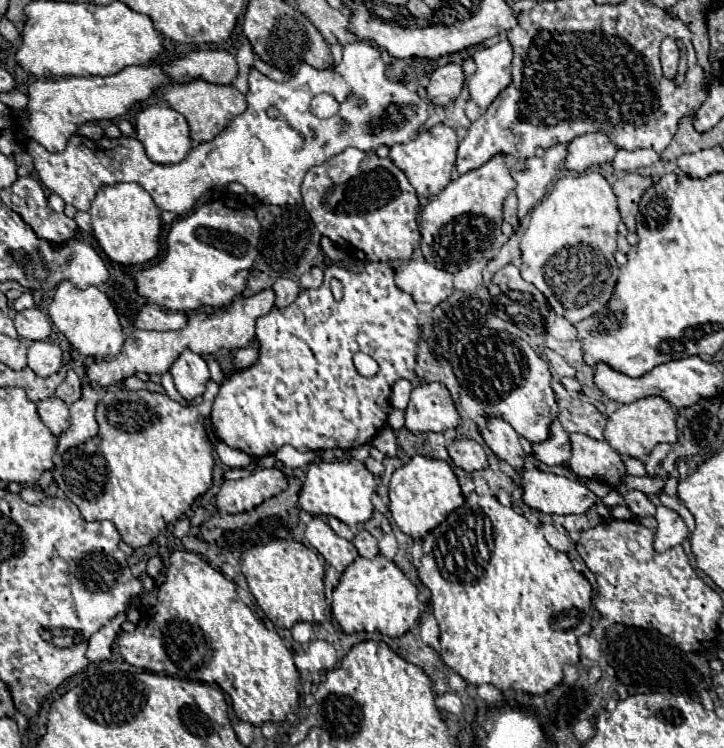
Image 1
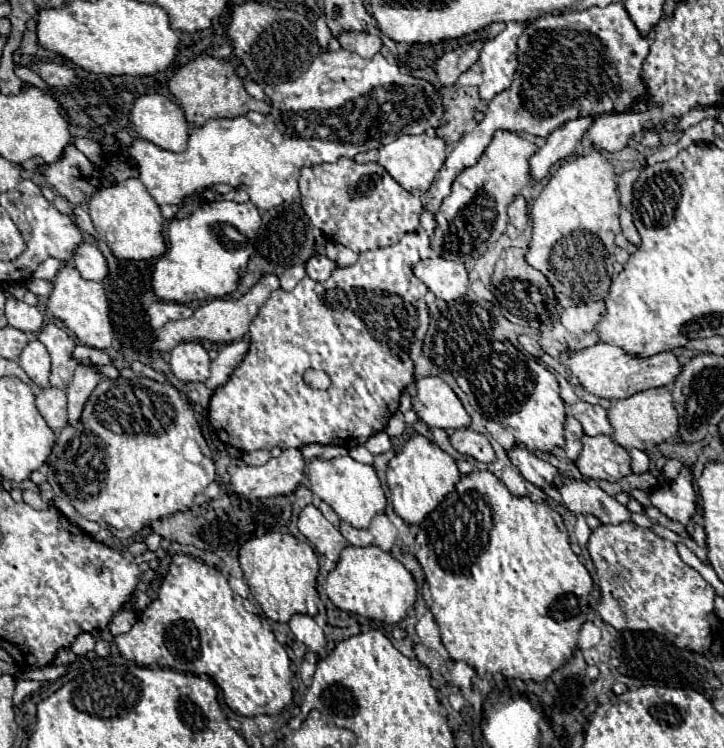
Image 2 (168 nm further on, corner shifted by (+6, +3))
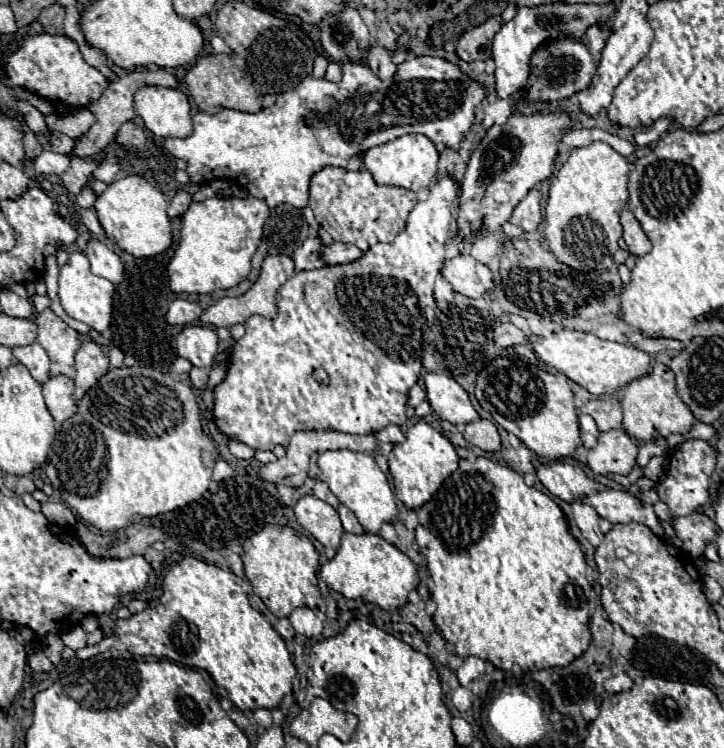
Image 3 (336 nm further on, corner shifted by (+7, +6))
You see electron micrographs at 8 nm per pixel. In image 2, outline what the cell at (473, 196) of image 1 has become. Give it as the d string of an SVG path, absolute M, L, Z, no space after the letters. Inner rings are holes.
M497 130L479 162L455 178L451 194L439 208L439 228L433 236L433 246L443 252L443 258L469 262L475 250L485 242L493 244L505 232L509 204L525 186L533 184L533 178L529 176L529 158L533 152L537 152L537 146L525 136Z

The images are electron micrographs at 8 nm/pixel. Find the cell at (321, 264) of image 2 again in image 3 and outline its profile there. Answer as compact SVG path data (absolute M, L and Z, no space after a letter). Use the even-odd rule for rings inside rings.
M332 243L330 247L322 249L322 261L326 265L340 265L340 263L350 263L356 261L362 255L360 249L354 245L344 245L344 243Z

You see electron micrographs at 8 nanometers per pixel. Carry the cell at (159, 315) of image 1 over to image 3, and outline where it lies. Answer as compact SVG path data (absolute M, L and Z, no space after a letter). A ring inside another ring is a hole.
M174 299L164 315L168 325L188 325L198 321L200 313L204 309L200 307L200 303L192 303L192 301L184 301L184 299Z

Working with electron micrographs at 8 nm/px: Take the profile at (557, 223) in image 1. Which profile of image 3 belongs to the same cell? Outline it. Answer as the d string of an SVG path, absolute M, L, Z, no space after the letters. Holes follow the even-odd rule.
M592 143L588 147L574 149L566 163L562 163L560 169L554 171L554 177L550 179L550 193L548 193L548 203L544 207L546 215L546 225L544 225L544 235L546 235L546 249L554 253L554 257L568 265L574 271L580 273L592 273L592 271L602 271L602 269L612 269L614 267L614 253L618 249L618 239L622 237L622 225L618 221L620 211L628 203L628 161L616 153L610 145L606 143Z

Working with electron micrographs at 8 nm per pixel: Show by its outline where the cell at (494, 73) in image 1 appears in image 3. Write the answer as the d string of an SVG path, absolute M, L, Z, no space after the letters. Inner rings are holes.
M540 5L540 7L522 7L518 9L516 17L500 27L500 31L494 35L492 41L492 59L496 63L496 93L500 99L508 99L516 91L520 91L526 85L528 79L528 61L532 55L532 49L540 45L546 39L556 37L576 37L580 39L584 35L584 29L592 23L604 23L614 13L614 5Z

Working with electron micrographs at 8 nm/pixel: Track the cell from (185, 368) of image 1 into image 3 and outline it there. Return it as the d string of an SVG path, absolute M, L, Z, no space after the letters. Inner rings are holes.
M190 325L176 337L176 351L194 367L208 369L218 353L218 337L210 327Z

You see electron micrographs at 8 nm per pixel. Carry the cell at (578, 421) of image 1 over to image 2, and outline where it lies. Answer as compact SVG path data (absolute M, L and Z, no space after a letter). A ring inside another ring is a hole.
M577 402L569 406L569 414L573 414L581 424L587 436L599 436L599 434L613 434L613 428L607 418L607 410L603 406L593 406L587 402Z

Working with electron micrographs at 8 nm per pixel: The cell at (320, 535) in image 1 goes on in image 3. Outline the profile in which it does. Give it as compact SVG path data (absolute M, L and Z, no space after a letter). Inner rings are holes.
M306 495L294 505L294 515L296 521L324 547L340 547L344 529L338 519L338 513L328 503L316 499L314 495Z

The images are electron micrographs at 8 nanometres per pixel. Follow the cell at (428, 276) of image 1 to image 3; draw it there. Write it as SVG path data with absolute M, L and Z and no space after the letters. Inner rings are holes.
M470 255L446 259L442 277L452 285L456 293L466 297L482 297L494 285L492 271Z

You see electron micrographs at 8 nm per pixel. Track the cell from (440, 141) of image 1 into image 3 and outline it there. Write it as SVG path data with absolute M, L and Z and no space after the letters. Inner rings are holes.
M404 135L404 137L398 137L396 141L368 149L362 155L362 161L364 161L364 167L374 175L374 179L380 185L396 185L396 187L420 191L430 185L432 177L438 171L438 149L424 135Z

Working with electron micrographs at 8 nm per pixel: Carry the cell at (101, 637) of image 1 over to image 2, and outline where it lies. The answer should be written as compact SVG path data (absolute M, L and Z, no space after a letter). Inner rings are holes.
M83 632L83 634L77 636L77 640L71 644L71 650L81 656L81 654L85 654L85 652L91 652L93 646L95 646L95 638L93 638L89 632Z

